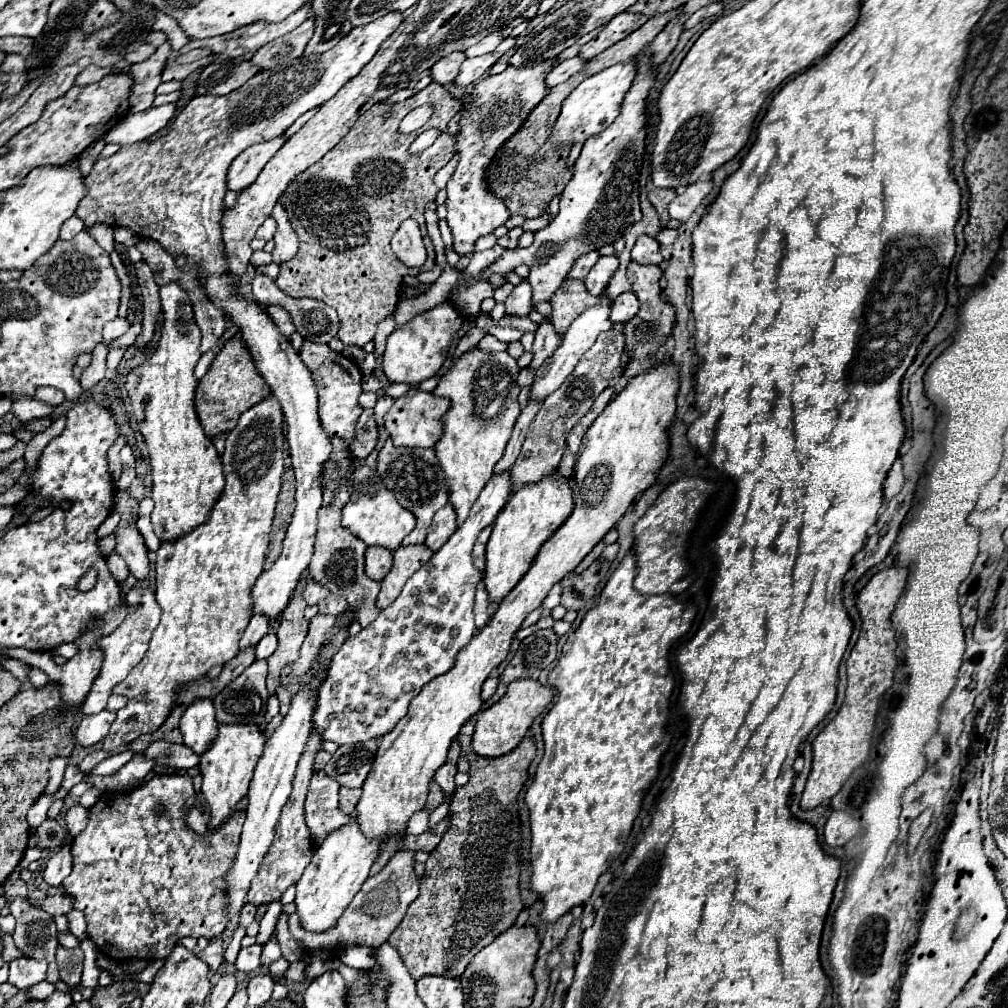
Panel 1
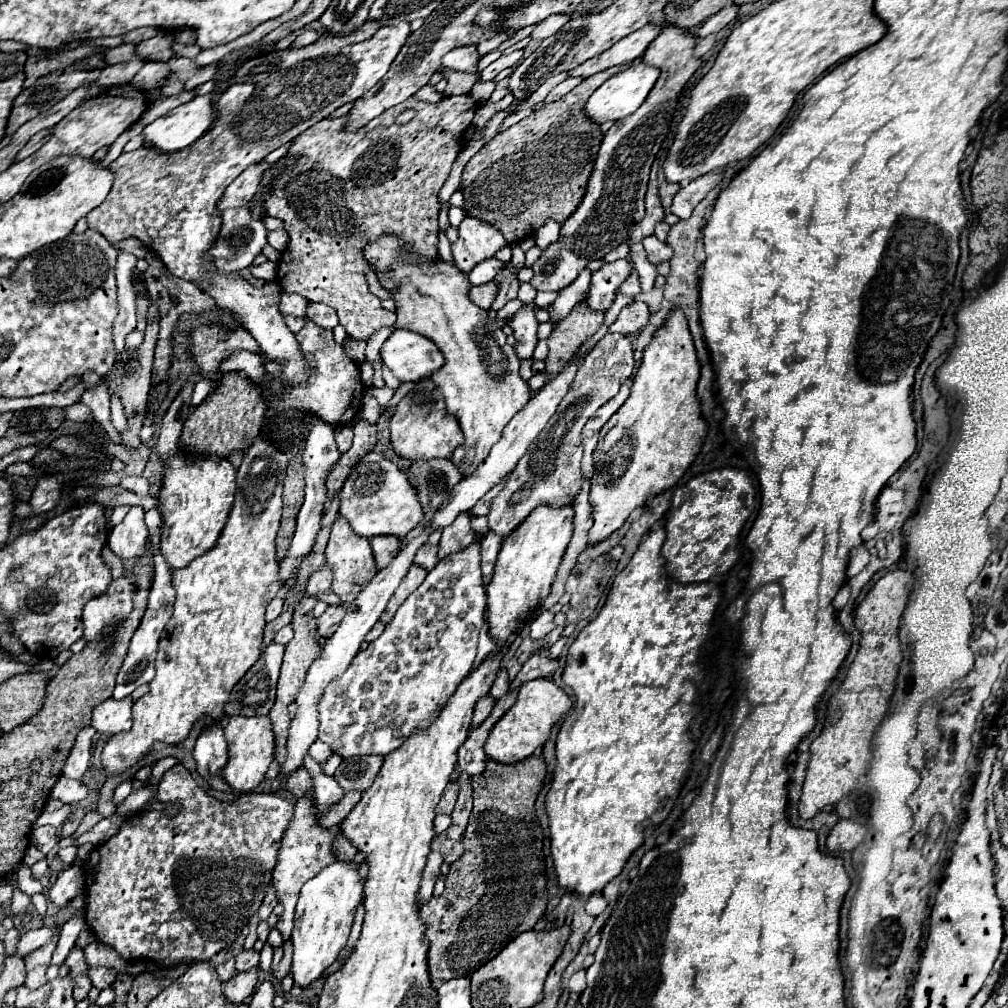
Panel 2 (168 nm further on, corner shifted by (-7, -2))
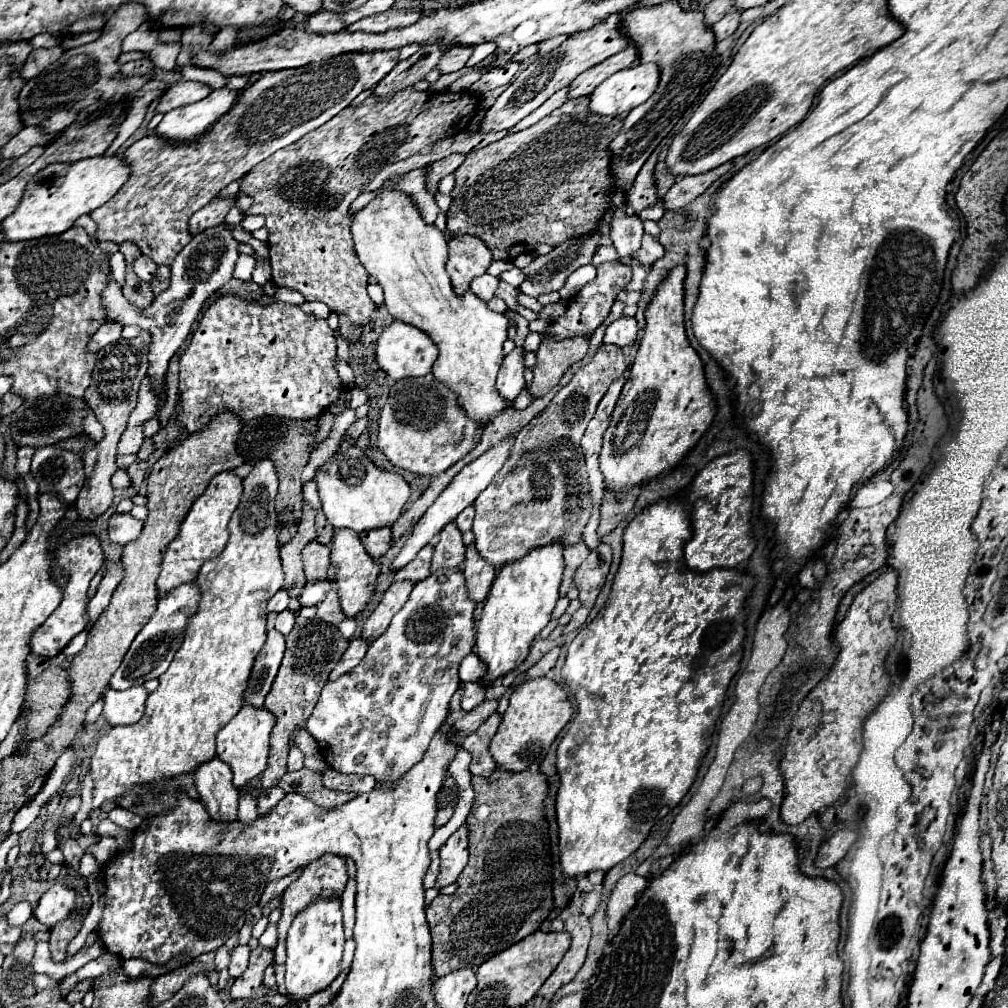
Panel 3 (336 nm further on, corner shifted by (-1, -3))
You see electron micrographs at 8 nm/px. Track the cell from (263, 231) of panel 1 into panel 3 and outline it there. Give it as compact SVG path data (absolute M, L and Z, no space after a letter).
M224 224L214 226L196 238L190 240L190 244L184 246L184 250L174 258L170 270L170 286L154 298L154 302L144 310L134 310L130 302L122 296L120 286L116 286L112 274L108 274L108 286L104 288L104 310L106 318L116 318L120 324L138 324L142 330L148 330L152 334L150 342L150 354L148 354L148 378L150 388L156 394L158 406L164 404L166 392L164 392L164 380L170 358L180 350L184 340L188 338L192 324L208 300L220 286L224 286L232 278L232 270L238 260L238 242L232 238L232 232L226 230Z

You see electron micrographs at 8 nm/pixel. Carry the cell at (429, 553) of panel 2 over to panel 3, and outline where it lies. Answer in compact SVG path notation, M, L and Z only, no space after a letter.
M424 548L424 550L420 550L418 556L416 556L408 566L404 566L402 570L396 572L394 582L410 580L412 584L418 584L418 582L422 582L424 578L428 578L428 576L430 576L430 558L432 558L432 550L434 550L434 548Z

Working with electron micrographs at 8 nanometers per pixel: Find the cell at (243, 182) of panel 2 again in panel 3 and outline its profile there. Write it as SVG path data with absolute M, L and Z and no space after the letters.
M212 200L210 204L206 204L204 208L200 208L192 218L190 218L190 224L188 224L188 232L192 236L196 234L202 234L204 230L212 228L212 226L218 226L224 222L224 216L228 214L228 210L232 208L234 200Z

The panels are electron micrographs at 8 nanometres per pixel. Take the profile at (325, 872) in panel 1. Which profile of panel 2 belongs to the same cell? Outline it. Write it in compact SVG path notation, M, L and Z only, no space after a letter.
M360 853L354 861L334 861L322 869L322 873L304 883L292 931L292 977L300 987L306 987L318 979L320 973L338 959L340 949L346 945L356 909L364 899L364 879L360 877L362 863L364 857Z

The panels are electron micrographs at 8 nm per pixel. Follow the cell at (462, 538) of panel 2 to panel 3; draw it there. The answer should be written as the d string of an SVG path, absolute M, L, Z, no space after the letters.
M450 522L440 532L440 542L434 548L432 572L440 568L458 568L464 562L464 552L466 546L462 542L462 532L456 528L454 522Z

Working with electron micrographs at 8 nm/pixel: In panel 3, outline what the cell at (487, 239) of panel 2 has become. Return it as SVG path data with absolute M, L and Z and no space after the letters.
M456 236L448 240L448 264L446 270L452 278L452 288L456 294L464 294L470 282L484 274L492 264L492 254L480 238Z

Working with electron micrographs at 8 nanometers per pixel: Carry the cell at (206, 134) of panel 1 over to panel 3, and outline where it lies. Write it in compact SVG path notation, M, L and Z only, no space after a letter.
M398 50L386 52L354 52L354 54L340 54L320 64L308 64L294 70L280 70L280 72L266 72L258 82L248 86L240 92L238 102L230 112L226 112L218 122L210 126L198 140L176 144L168 142L160 136L146 136L134 142L126 152L124 160L132 166L132 174L128 182L120 188L120 192L110 198L108 204L96 208L90 216L98 224L98 240L112 240L116 244L132 242L136 244L142 254L152 258L156 264L170 266L176 254L192 240L188 232L188 218L206 206L216 194L234 180L240 180L256 162L268 158L280 148L300 140L304 134L320 128L330 118L334 118L340 110L350 106L350 102L364 90L376 86L394 66L398 64Z

